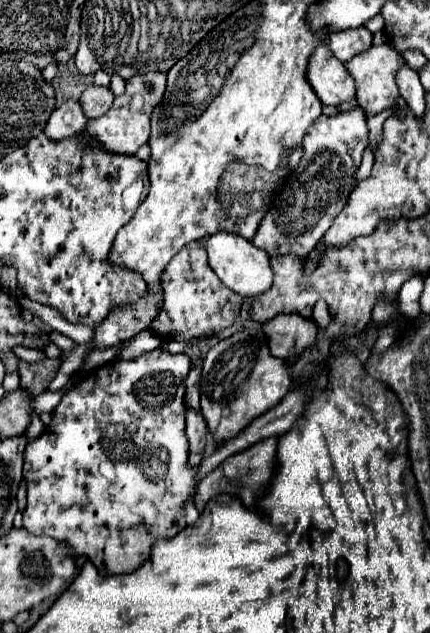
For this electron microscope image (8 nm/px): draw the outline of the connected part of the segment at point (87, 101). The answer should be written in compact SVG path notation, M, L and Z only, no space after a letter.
M92 84L82 92L80 102L84 104L84 110L88 112L88 118L100 118L102 114L106 114L112 108L114 94L110 88Z

